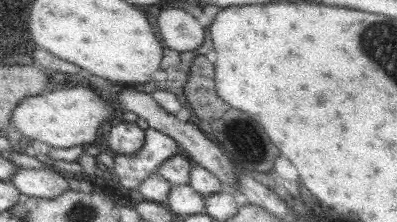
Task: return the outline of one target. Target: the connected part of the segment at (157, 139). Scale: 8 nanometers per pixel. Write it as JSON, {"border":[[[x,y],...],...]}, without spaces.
{"border":[[[148,128],[145,133],[145,143],[139,151],[130,156],[114,157],[112,173],[124,188],[139,190],[144,179],[157,172],[164,161],[181,152],[179,144],[161,131]]]}

